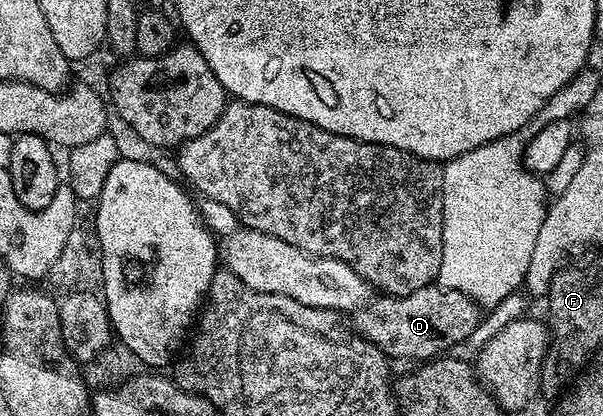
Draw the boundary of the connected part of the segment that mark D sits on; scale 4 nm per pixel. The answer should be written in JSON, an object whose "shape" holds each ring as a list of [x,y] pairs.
{"shape":[[[434,282],[423,286],[423,290],[415,290],[406,296],[386,296],[384,294],[370,299],[369,303],[363,308],[358,308],[352,317],[351,324],[355,329],[356,335],[363,337],[364,340],[371,342],[384,356],[389,357],[390,361],[413,360],[412,362],[428,362],[438,354],[446,350],[453,350],[453,347],[464,345],[471,334],[481,324],[483,319],[483,309],[467,294],[459,290],[443,288],[440,284]]]}

